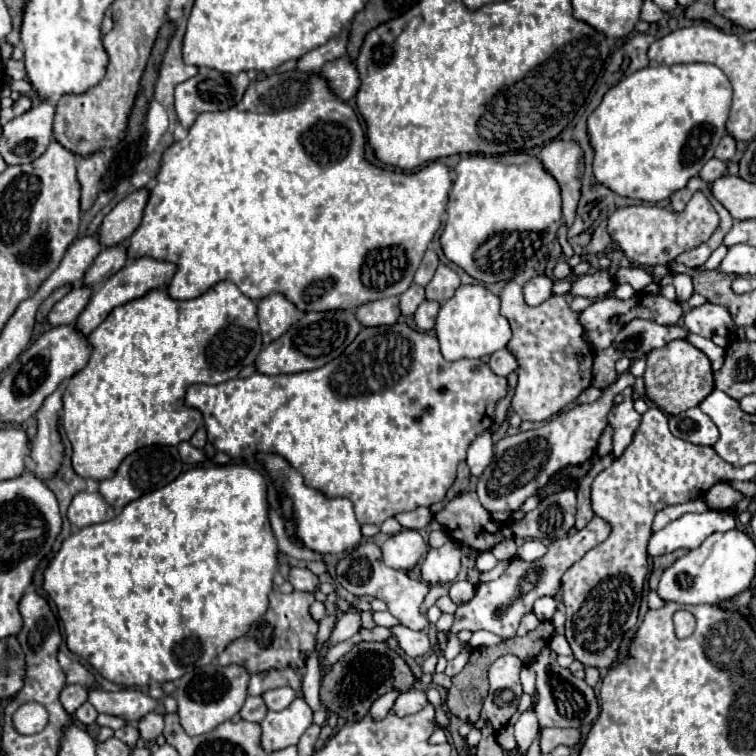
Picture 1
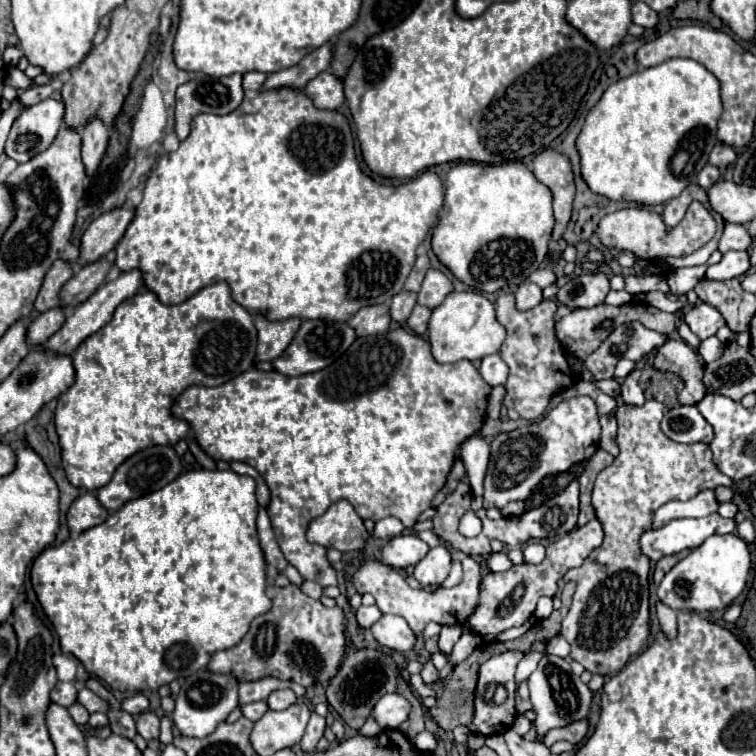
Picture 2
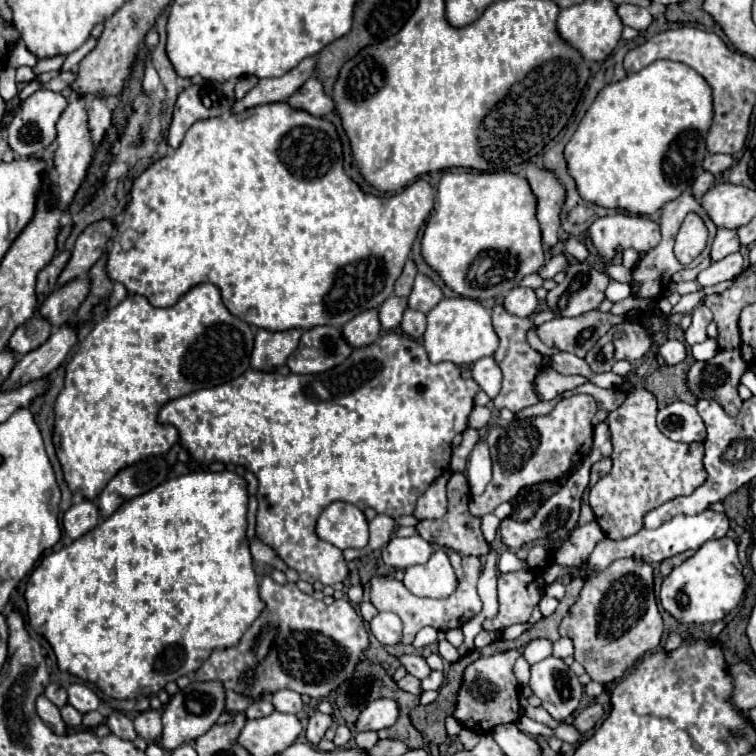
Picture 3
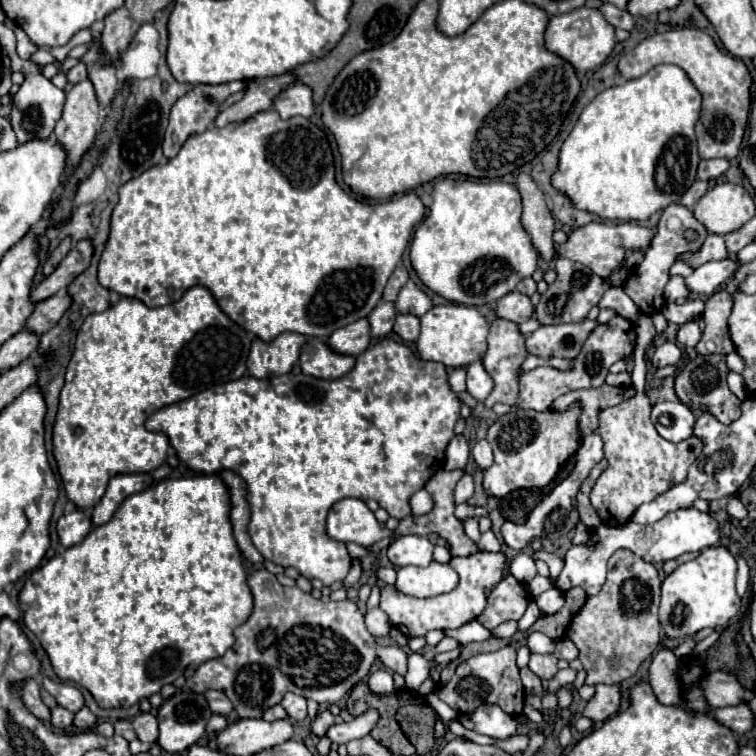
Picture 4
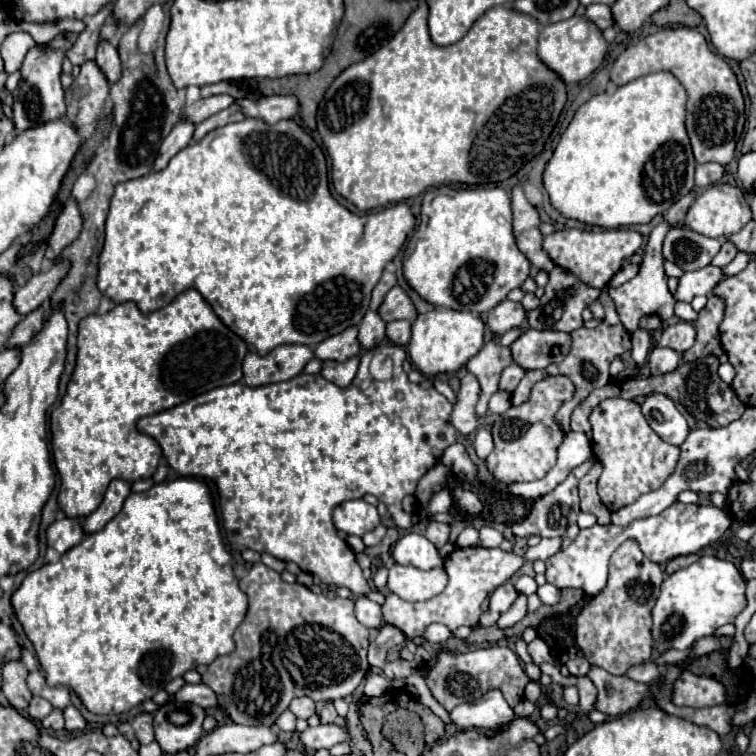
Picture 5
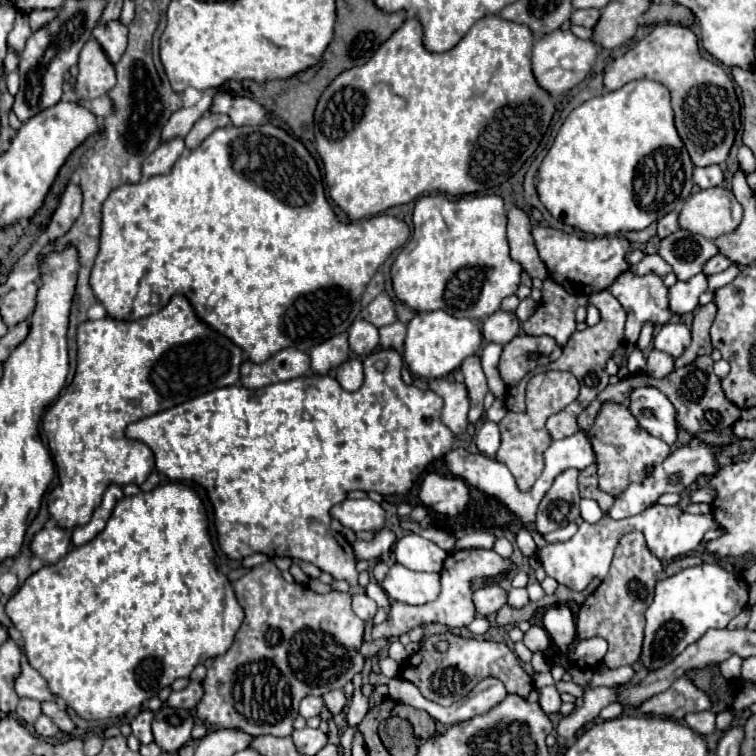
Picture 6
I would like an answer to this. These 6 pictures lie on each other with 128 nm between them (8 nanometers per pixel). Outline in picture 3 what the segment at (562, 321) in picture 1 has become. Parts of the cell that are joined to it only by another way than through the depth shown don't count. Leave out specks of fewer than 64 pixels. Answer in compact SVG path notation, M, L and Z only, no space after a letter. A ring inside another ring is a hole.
M496 304L492 308L492 326L494 326L494 332L500 338L500 346L494 352L494 360L500 366L502 374L504 374L502 390L492 402L494 402L494 406L498 410L500 408L508 408L512 412L520 412L520 410L524 410L524 408L528 408L528 406L538 402L536 392L534 392L534 376L542 368L542 356L526 344L526 330L532 328L532 322L530 322L530 318L512 316L512 314L508 314L504 310L502 304Z

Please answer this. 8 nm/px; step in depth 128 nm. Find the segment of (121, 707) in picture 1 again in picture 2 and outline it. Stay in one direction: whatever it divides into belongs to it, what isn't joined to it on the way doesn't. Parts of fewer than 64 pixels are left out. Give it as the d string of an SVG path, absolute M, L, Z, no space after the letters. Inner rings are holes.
M86 686L78 690L78 702L80 702L90 714L92 714L92 712L106 712L106 710L108 710L108 704L106 704L102 698L98 698L92 690L88 690ZM136 694L136 696L128 698L128 700L124 700L122 708L124 708L128 714L132 714L132 716L134 716L134 714L140 714L140 712L148 710L148 698L142 696L142 694Z

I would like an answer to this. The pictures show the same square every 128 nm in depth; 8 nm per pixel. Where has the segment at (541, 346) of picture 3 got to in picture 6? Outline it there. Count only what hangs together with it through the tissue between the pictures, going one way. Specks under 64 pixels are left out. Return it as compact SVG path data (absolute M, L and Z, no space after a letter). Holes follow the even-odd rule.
M494 312L488 316L482 324L482 336L486 342L496 342L496 344L508 344L520 330L520 322L516 320L514 314L508 312Z

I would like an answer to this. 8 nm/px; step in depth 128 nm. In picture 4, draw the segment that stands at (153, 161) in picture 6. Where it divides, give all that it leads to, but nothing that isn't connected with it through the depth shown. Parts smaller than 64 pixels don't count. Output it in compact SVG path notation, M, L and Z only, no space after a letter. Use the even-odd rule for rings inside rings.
M224 82L224 84L218 84L218 86L210 86L210 84L196 84L186 96L182 96L174 106L172 106L172 112L170 112L170 126L166 130L166 136L164 136L164 144L162 144L162 150L164 150L164 156L166 158L174 158L182 144L188 140L188 136L192 134L200 134L208 128L214 126L214 118L216 114L220 112L222 108L222 102L234 94L234 92L240 92L244 90L246 84L244 82Z

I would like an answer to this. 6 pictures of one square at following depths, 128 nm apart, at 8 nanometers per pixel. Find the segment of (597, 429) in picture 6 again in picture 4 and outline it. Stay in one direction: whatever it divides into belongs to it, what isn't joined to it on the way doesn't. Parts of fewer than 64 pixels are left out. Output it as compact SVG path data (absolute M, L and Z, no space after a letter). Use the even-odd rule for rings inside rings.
M646 366L642 390L630 400L612 406L610 412L600 412L598 416L598 434L604 442L604 458L608 460L608 468L602 472L602 476L592 488L590 500L596 512L600 514L602 522L608 526L624 524L640 504L652 502L672 484L682 482L686 478L688 466L702 452L702 440L696 436L690 436L680 444L672 444L656 432L654 424L650 422L650 402L644 394L644 382Z

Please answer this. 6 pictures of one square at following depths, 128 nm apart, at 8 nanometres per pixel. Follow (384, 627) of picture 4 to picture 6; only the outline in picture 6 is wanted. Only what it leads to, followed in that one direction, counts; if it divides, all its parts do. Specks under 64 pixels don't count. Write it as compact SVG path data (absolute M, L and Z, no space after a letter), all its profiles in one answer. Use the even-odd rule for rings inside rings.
M356 592L356 594L352 594L352 610L364 620L364 622L368 622L368 620L372 620L374 618L374 614L376 614L376 602L374 600L370 600L364 592Z

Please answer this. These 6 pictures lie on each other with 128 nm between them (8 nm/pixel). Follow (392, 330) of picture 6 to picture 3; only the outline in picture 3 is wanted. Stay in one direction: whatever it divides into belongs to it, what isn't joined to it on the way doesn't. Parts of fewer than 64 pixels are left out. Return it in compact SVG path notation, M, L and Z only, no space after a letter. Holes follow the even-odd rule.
M406 310L404 318L400 322L400 328L414 340L420 340L424 330L426 330L426 314L416 312L416 310Z

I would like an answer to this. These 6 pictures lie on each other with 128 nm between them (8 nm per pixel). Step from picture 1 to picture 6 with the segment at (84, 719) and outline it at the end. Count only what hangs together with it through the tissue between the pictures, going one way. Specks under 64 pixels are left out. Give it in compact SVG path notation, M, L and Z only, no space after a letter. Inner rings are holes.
M42 714L42 716L36 720L36 724L34 724L34 732L36 732L38 736L42 736L42 738L52 738L52 736L58 734L58 726L56 726L48 716Z

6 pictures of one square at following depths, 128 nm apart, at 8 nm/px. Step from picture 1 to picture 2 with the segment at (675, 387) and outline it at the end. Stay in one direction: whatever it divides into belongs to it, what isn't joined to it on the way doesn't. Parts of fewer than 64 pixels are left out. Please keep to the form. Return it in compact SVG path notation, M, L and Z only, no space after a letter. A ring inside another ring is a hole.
M666 340L662 348L658 348L658 354L654 358L654 366L658 370L670 370L678 372L684 380L684 390L678 396L680 404L698 404L706 388L702 384L702 368L704 362L684 340Z

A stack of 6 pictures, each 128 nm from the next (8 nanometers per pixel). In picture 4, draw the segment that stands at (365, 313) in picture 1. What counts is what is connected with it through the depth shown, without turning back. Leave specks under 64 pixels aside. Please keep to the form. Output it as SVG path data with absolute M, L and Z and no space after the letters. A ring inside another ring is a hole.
M366 318L352 322L340 330L336 330L330 338L328 338L328 346L334 352L344 352L350 356L358 356L360 352L364 352L370 344L370 324Z

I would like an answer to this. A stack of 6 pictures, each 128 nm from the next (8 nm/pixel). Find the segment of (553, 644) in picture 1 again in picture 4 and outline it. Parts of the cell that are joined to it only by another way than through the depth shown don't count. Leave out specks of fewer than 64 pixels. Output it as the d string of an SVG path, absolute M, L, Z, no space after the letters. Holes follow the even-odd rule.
M564 638L564 640L556 642L554 654L558 660L563 659L571 662L578 657L579 650L576 648L576 644L572 644L572 640Z

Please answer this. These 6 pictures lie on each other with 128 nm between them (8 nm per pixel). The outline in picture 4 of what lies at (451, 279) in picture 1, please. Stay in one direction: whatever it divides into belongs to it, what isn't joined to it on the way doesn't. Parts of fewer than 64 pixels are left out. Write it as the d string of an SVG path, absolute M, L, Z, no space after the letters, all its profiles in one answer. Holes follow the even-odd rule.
M412 280L398 292L394 304L398 314L414 314L414 316L424 316L432 308L432 300Z

